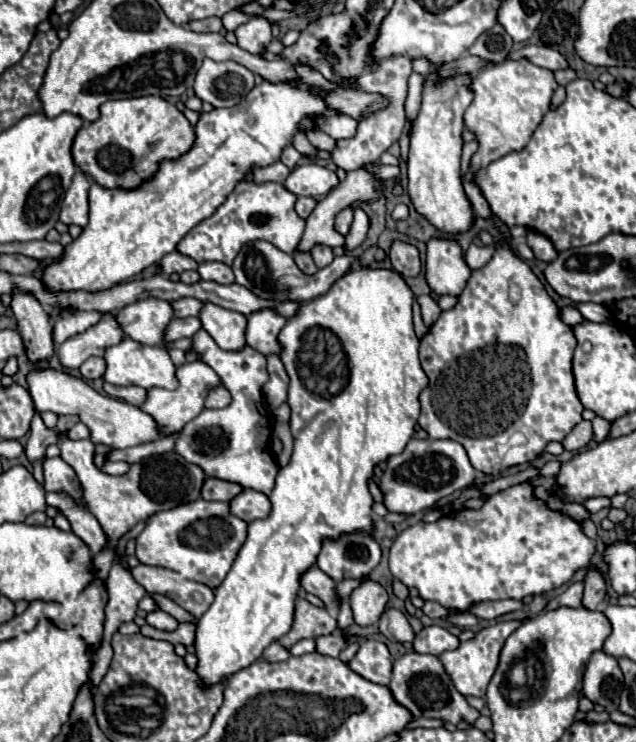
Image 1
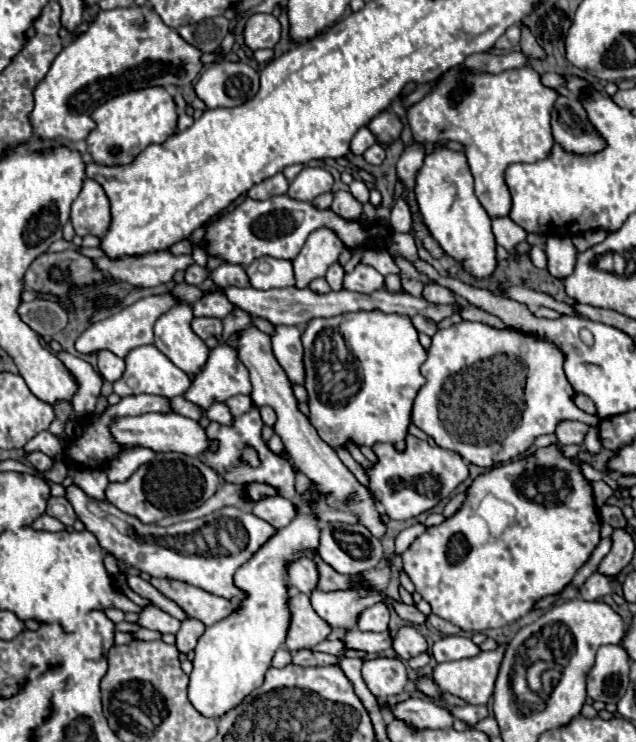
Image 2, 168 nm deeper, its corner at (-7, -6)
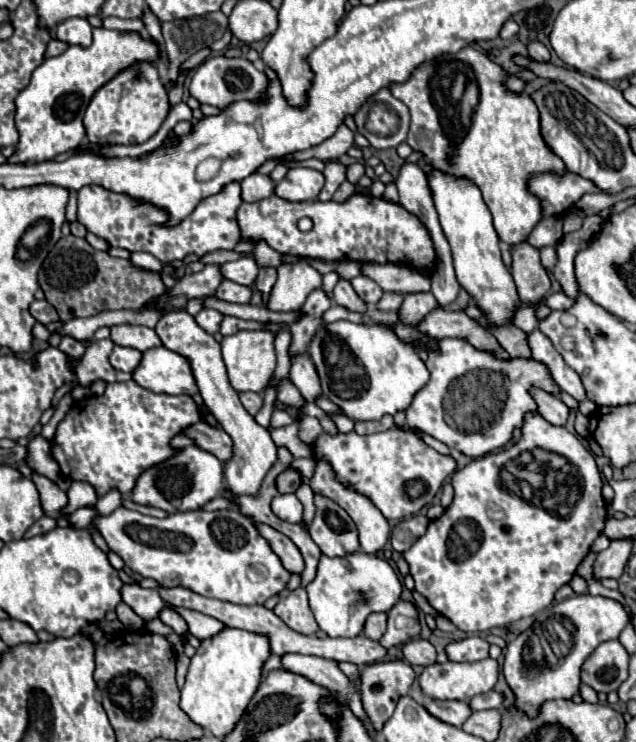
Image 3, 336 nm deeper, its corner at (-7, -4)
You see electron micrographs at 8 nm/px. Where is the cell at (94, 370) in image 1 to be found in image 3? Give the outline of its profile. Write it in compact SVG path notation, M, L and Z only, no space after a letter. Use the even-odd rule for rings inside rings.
M114 346L112 354L110 354L110 364L114 370L122 370L122 372L132 372L138 362L140 362L142 354L134 348L122 348L122 346Z

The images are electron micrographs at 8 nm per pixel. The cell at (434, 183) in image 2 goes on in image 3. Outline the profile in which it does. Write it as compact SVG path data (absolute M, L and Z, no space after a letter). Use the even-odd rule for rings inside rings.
M436 168L428 172L428 186L440 218L440 226L452 248L454 270L460 286L476 300L476 306L484 312L490 324L508 324L518 304L518 292L510 272L500 258L500 238L496 238L496 228L492 226L492 216L484 206L480 188L474 182L448 178L448 174L440 174Z

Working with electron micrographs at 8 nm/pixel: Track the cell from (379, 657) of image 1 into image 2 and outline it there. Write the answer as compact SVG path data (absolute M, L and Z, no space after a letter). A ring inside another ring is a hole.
M400 658L364 660L362 676L364 676L368 690L376 698L400 694L408 682L408 672Z

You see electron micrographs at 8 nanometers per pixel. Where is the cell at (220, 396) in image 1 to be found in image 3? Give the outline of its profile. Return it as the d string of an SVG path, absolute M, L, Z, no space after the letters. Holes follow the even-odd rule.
M242 392L240 394L240 402L248 410L248 414L254 416L262 406L262 396L260 394L252 394L252 392Z

